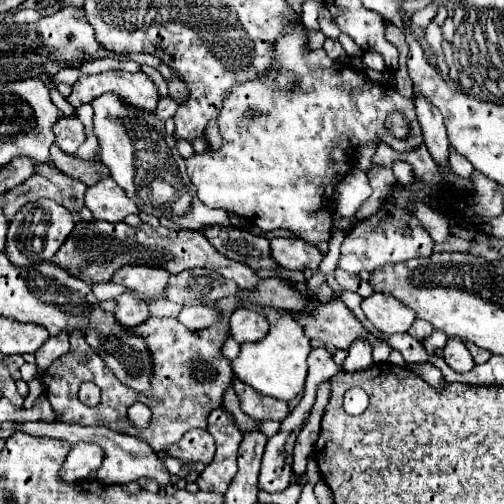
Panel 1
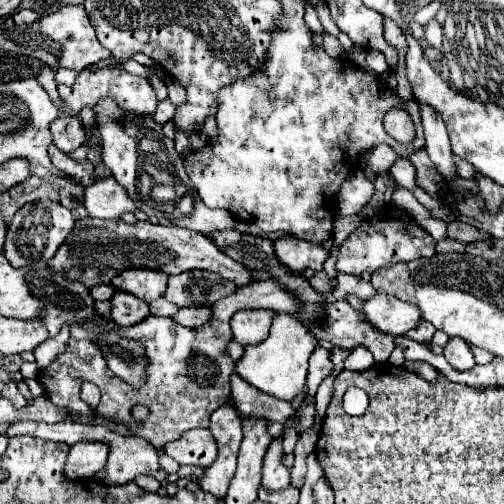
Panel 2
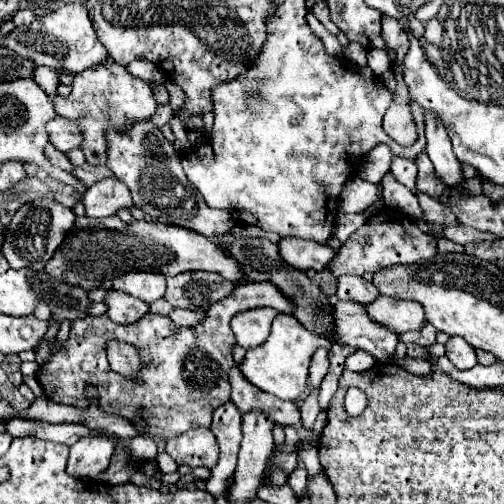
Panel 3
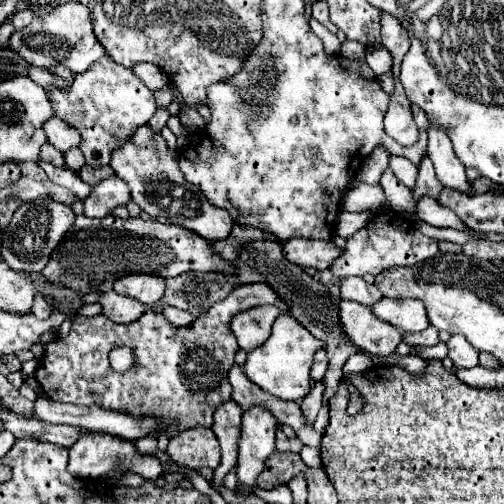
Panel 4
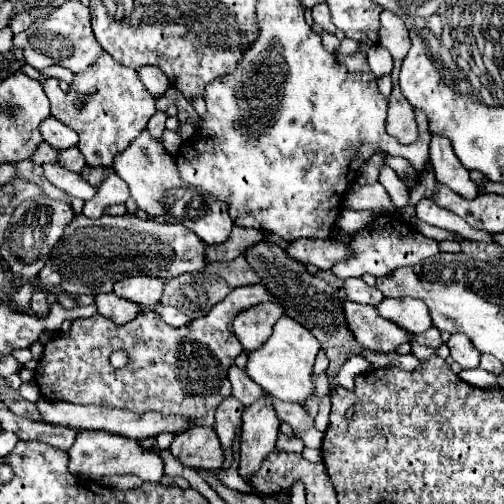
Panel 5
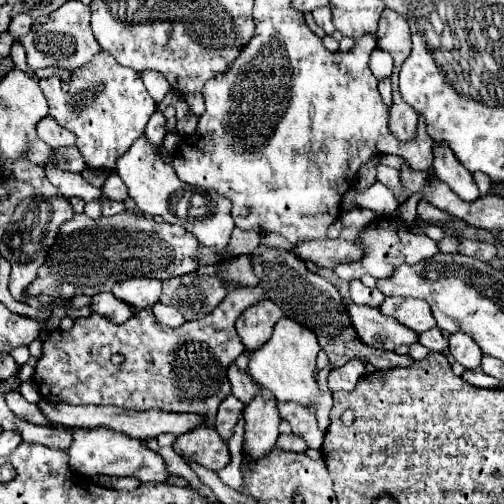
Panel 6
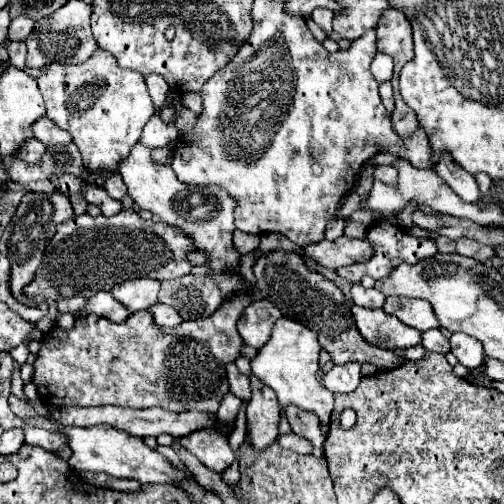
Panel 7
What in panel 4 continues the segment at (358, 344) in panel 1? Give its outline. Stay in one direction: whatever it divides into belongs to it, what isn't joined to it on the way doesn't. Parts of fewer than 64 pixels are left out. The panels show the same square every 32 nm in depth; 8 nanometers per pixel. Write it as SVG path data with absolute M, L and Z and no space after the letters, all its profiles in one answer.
M358 352L354 356L350 356L342 368L342 380L346 382L346 376L350 374L358 374L358 372L366 372L372 368L372 360L368 356L364 356L364 352Z

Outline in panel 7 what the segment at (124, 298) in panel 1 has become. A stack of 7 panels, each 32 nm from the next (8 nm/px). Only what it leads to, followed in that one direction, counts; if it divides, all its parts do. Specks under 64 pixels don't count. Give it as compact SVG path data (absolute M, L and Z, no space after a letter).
M98 292L96 296L88 298L84 308L80 310L80 316L90 316L90 314L96 314L96 316L104 316L112 322L122 322L130 312L112 298L112 294L108 292Z

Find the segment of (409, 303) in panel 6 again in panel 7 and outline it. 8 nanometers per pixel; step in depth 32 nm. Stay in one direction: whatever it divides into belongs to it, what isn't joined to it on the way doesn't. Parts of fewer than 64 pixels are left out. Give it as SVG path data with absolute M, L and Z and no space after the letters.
M388 296L384 304L384 312L396 316L400 322L418 328L420 332L426 332L430 328L438 328L436 314L432 312L432 306L424 300L414 298L402 298L402 296Z

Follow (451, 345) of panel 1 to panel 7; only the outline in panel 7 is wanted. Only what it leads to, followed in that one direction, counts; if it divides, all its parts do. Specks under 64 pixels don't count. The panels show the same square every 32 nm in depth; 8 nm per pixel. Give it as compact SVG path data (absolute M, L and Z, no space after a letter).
M454 332L452 338L450 338L450 344L452 344L450 352L466 368L476 368L476 366L482 364L484 348L482 348L482 344L476 338L472 338L472 336L464 334L464 332Z

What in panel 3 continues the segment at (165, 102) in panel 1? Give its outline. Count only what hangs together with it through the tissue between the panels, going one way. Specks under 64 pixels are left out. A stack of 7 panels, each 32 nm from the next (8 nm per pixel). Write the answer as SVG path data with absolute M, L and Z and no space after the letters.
M164 104L164 106L158 106L158 108L156 108L156 114L154 114L150 120L152 120L152 124L154 124L156 128L162 128L170 118L172 118L172 108L170 108L168 104Z

